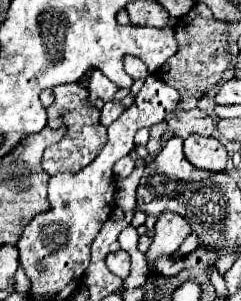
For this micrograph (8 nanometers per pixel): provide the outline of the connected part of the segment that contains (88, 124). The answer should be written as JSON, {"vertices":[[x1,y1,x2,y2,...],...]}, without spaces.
{"vertices":[[78,82,58,85,53,88,55,100,48,108,48,126,52,130,66,126,64,138,50,146,42,156,42,168,52,176,58,172,80,172,88,166,100,150,106,146,106,128,100,124,100,110,90,104,88,90]]}

